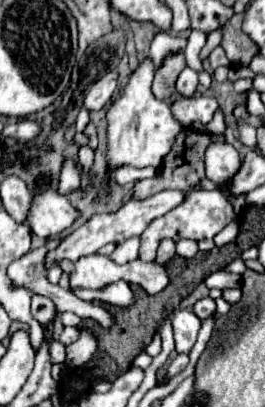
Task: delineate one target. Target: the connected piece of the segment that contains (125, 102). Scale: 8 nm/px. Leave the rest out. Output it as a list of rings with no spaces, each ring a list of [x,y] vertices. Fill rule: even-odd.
[[[150,60],[142,62],[138,70],[130,76],[124,94],[108,110],[108,152],[106,152],[106,176],[98,186],[98,198],[108,190],[108,184],[114,180],[114,170],[120,166],[132,168],[158,168],[166,154],[172,150],[176,136],[182,132],[182,124],[172,116],[166,102],[158,100],[152,92],[154,66]]]

